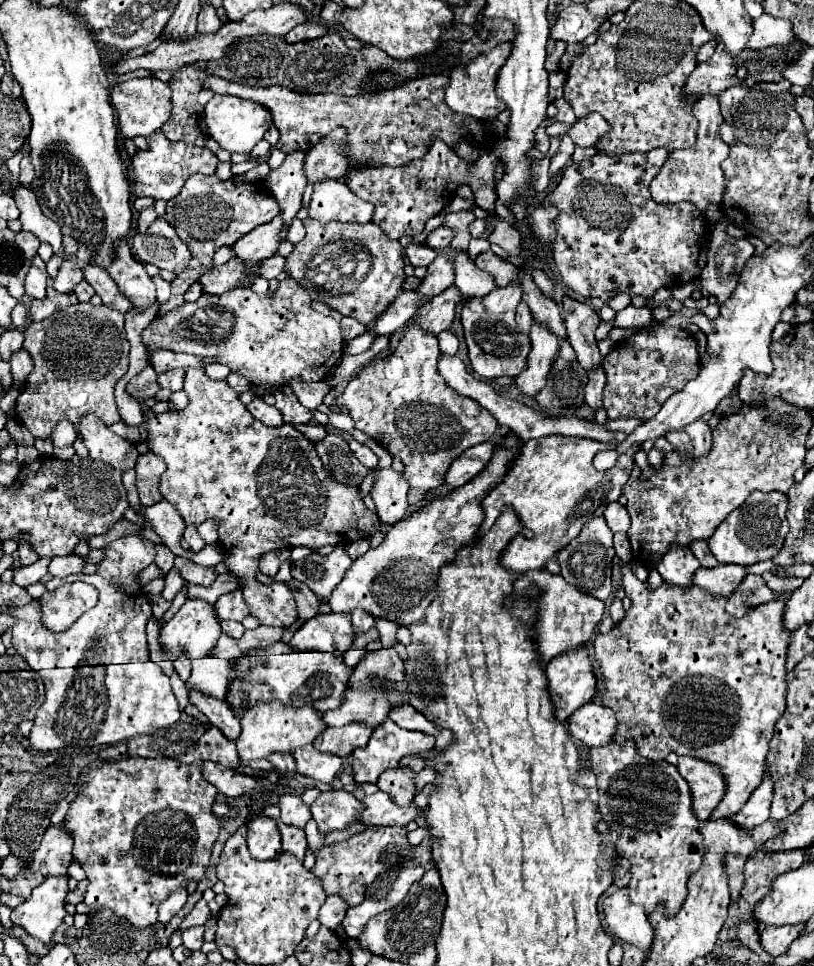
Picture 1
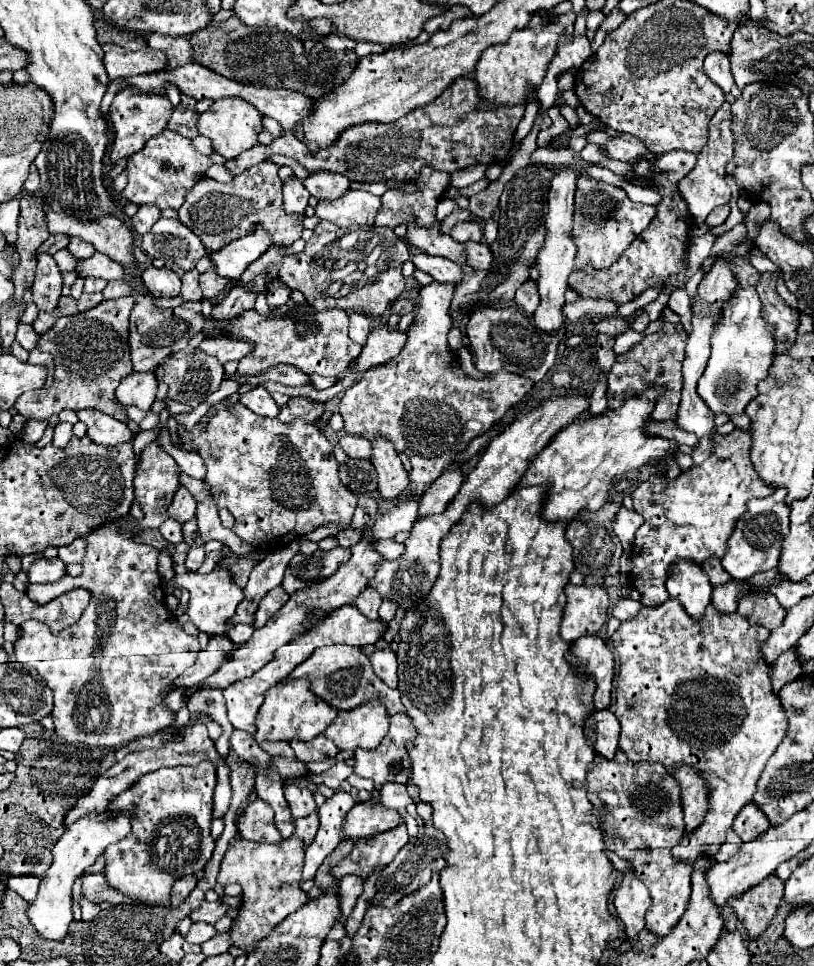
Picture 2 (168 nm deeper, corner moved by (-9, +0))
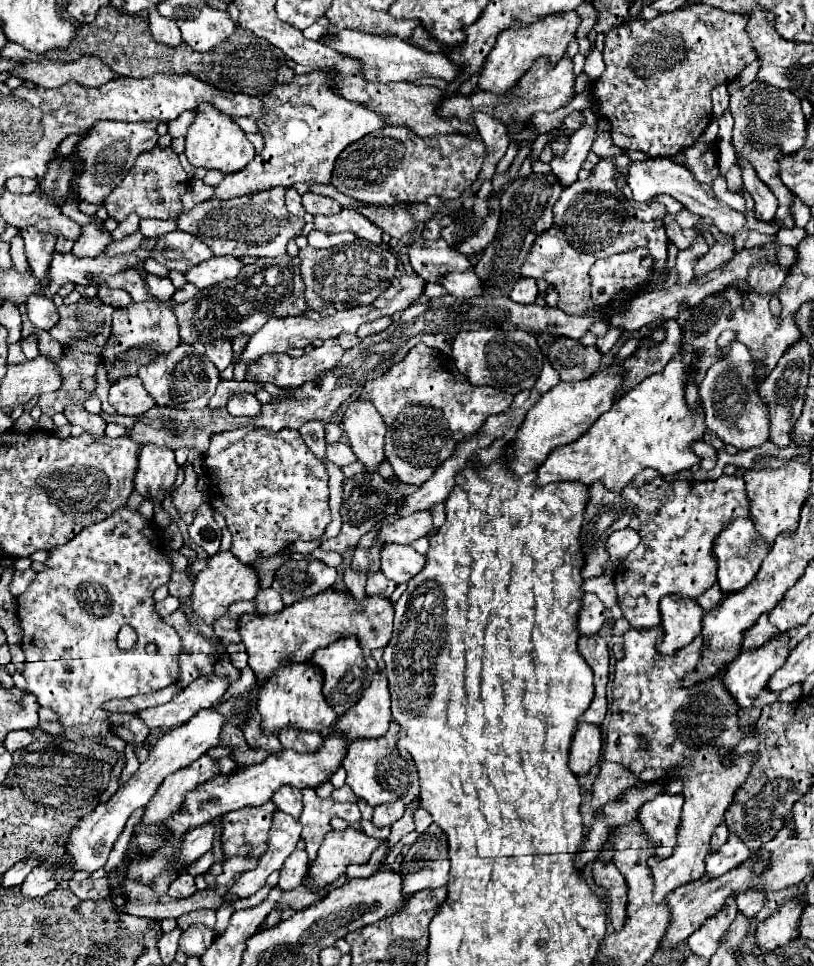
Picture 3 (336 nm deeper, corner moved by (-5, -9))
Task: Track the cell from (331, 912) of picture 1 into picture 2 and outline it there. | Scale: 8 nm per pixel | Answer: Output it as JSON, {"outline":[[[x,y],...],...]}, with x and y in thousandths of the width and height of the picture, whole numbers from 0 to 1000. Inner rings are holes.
{"outline":[[[426,906],[424,910],[419,910],[416,920],[419,920],[419,949],[416,953],[424,955],[424,951],[429,949],[429,945],[434,943],[441,927],[446,924],[446,908],[439,906]]]}

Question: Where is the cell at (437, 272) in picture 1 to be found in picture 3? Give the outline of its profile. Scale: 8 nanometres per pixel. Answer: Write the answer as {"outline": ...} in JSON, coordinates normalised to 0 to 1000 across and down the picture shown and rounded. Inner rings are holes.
{"outline":[[[512,356],[493,375],[483,377],[483,381],[478,381],[471,389],[451,395],[441,412],[453,414],[473,435],[473,441],[475,441],[473,472],[478,480],[483,482],[488,495],[498,501],[510,501],[510,503],[517,503],[522,497],[529,495],[534,484],[552,472],[549,468],[557,455],[561,455],[564,451],[569,453],[584,451],[601,431],[625,427],[630,416],[630,410],[613,402],[576,398],[576,393],[571,393],[571,389],[561,385],[554,369],[534,360],[527,360],[522,356]]]}

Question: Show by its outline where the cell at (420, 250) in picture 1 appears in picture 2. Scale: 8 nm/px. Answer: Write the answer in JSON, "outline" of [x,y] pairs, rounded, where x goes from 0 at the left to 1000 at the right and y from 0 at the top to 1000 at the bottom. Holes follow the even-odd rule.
{"outline":[[[512,262],[505,266],[505,270],[510,272],[512,278],[517,278],[520,283],[527,283],[539,293],[561,295],[561,293],[566,293],[566,289],[571,285],[566,281],[566,276],[561,276],[561,272],[557,272],[547,266],[532,266],[525,262]]]}

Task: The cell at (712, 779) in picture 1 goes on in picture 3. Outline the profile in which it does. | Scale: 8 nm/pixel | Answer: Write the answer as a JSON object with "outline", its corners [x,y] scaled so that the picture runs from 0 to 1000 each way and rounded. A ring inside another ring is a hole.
{"outline":[[[810,822],[792,830],[785,839],[785,849],[795,865],[807,874],[805,886],[822,888],[832,876],[832,861],[837,853],[837,822]]]}

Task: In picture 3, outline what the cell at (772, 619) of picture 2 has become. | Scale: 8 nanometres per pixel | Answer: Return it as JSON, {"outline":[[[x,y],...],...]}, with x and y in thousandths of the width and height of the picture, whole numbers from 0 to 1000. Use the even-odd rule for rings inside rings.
{"outline":[[[935,636],[935,640],[928,644],[928,648],[923,648],[920,652],[915,652],[913,656],[913,671],[932,671],[937,669],[945,660],[950,660],[957,652],[945,644],[942,636]]]}

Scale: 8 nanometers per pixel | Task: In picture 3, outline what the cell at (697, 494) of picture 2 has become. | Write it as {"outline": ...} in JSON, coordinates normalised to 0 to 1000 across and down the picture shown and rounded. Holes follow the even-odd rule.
{"outline":[[[792,487],[792,489],[787,489],[787,493],[783,493],[783,497],[778,499],[778,505],[770,505],[768,509],[763,509],[763,511],[770,511],[768,516],[770,518],[775,518],[775,520],[780,520],[780,530],[783,530],[783,536],[787,538],[787,547],[785,547],[785,553],[787,553],[787,563],[756,588],[756,590],[765,590],[765,592],[756,592],[753,594],[753,598],[756,598],[756,607],[758,607],[758,615],[760,615],[760,627],[763,627],[763,631],[765,631],[765,638],[773,642],[773,646],[778,648],[778,650],[802,650],[802,648],[807,648],[810,644],[812,644],[812,631],[810,631],[810,621],[814,619],[814,617],[819,617],[819,615],[837,615],[837,617],[842,617],[842,619],[856,619],[859,615],[864,615],[869,609],[873,609],[876,605],[878,605],[878,600],[881,600],[881,578],[876,576],[876,561],[878,561],[878,557],[883,555],[883,551],[888,549],[888,547],[893,547],[903,536],[908,536],[908,534],[915,534],[918,530],[920,530],[920,526],[923,526],[923,520],[920,520],[920,516],[918,516],[918,507],[915,507],[915,497],[913,497],[913,505],[910,505],[910,497],[908,497],[908,493],[886,493],[886,495],[881,495],[881,497],[869,497],[869,499],[854,499],[854,497],[844,497],[844,499],[839,499],[839,501],[832,501],[832,497],[827,497],[827,499],[819,499],[814,493],[807,493],[807,489],[802,489],[802,487]]]}

